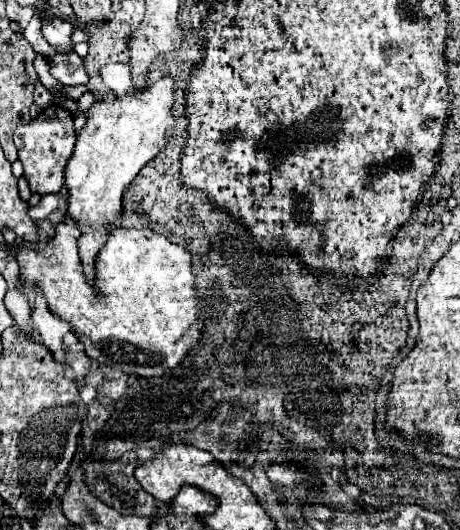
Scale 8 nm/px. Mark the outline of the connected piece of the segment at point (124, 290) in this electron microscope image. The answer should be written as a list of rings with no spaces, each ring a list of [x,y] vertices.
[[[56,224],[56,234],[48,244],[42,246],[20,246],[16,252],[20,264],[20,280],[38,284],[48,300],[52,314],[70,322],[86,346],[86,354],[100,364],[108,364],[128,374],[138,374],[144,378],[162,376],[166,370],[176,368],[182,358],[190,354],[192,348],[204,344],[204,322],[198,318],[198,296],[196,278],[192,272],[192,254],[172,244],[162,234],[152,230],[136,228],[114,228],[108,242],[96,256],[96,290],[86,282],[82,274],[82,264],[78,256],[78,236],[80,230],[74,224]]]

